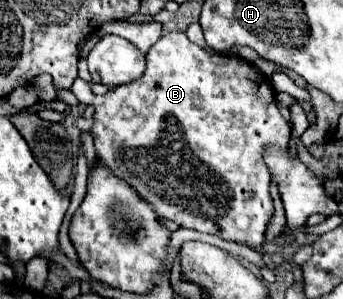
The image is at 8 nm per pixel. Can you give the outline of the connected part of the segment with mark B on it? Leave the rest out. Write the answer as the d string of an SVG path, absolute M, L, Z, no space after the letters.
M170 31L170 33L164 33L146 53L146 59L148 59L148 65L146 65L146 71L142 75L140 81L134 81L134 83L128 83L128 85L122 85L122 87L116 87L116 89L108 89L104 95L94 95L90 89L88 89L88 83L82 81L82 79L76 79L74 85L72 85L72 93L78 97L80 103L88 105L88 107L94 107L94 117L92 117L92 137L94 137L94 147L96 147L96 155L98 155L98 161L106 167L112 169L112 173L120 179L124 179L126 183L130 183L138 195L152 205L152 209L164 217L164 219L170 219L174 221L178 227L186 227L186 229L194 229L194 231L200 231L200 233L210 233L210 235L218 235L222 239L228 239L228 241L234 241L234 243L240 243L240 245L246 245L246 247L260 247L264 243L264 233L266 233L266 227L274 215L274 203L272 203L272 197L270 197L270 171L264 163L264 153L268 147L280 147L280 149L286 149L288 147L288 141L290 141L290 125L286 123L286 119L282 117L280 109L278 109L278 101L276 101L276 93L274 93L274 87L272 83L256 73L256 67L252 63L248 63L246 59L238 57L238 55L226 55L226 53L218 53L218 51L206 51L202 49L200 45L192 43L186 33L182 31Z

